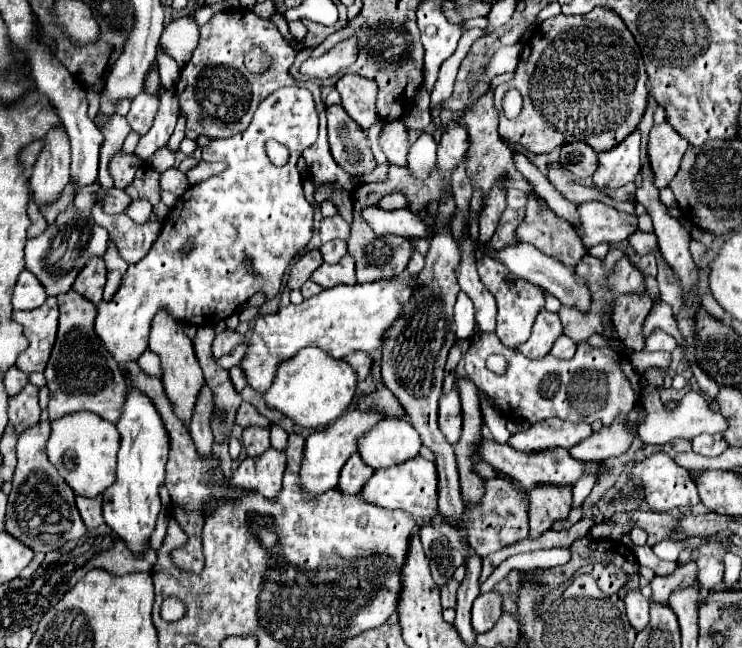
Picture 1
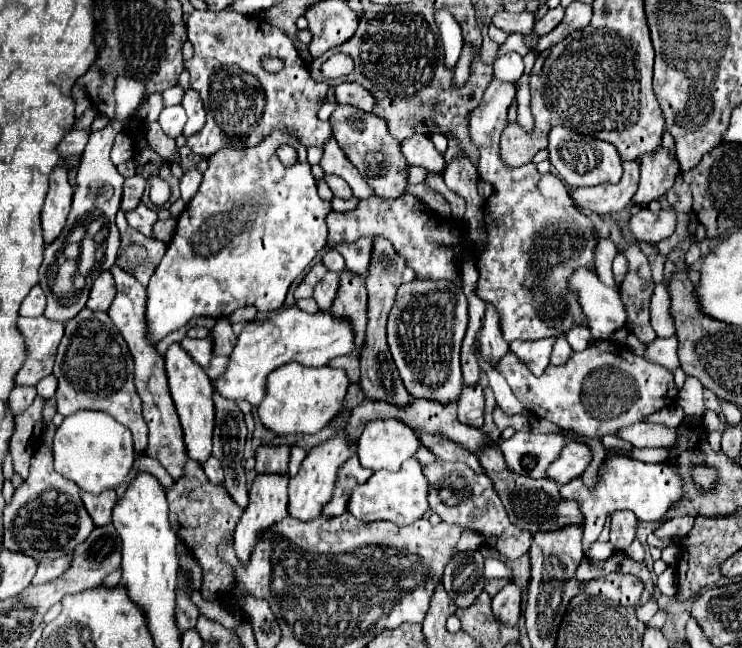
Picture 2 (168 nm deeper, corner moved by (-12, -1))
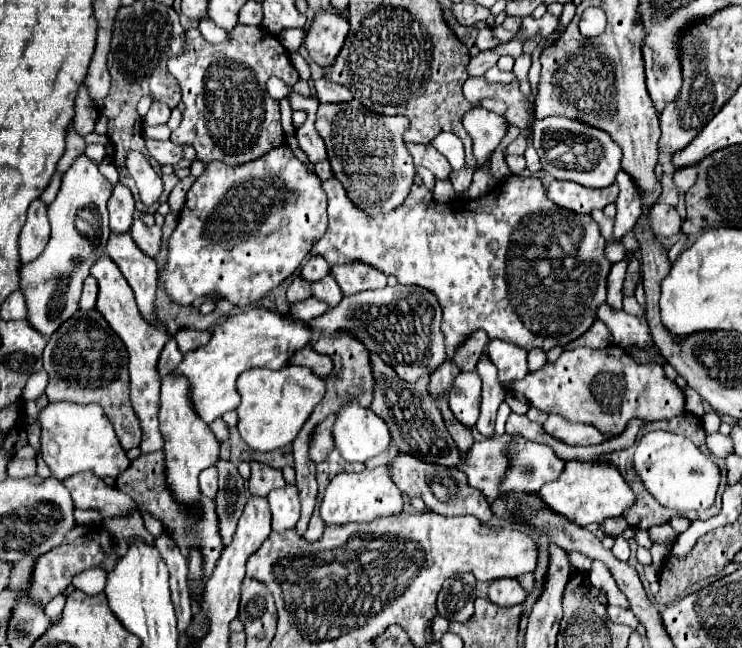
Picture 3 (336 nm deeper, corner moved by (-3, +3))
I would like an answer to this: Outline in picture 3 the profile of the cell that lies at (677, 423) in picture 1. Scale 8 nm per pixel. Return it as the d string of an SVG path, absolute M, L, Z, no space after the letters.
M549 415L549 419L543 423L545 431L569 445L599 445L611 439L609 433L599 431L593 425L577 425L563 421L559 415Z

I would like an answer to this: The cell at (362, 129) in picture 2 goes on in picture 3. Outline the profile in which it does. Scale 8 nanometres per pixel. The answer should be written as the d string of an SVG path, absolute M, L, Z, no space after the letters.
M353 99L347 103L321 103L315 127L327 145L335 179L343 183L351 201L367 215L391 211L405 201L415 177L415 165L403 141L403 131L407 129L405 117L369 111Z

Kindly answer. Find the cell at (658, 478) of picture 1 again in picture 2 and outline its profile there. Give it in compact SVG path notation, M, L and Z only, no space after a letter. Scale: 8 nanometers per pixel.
M610 457L598 469L598 481L594 487L586 487L582 479L572 479L566 485L560 485L560 495L566 499L576 499L580 503L580 511L586 517L584 525L584 553L598 539L604 521L610 513L628 509L640 521L658 521L670 507L674 507L682 497L682 481L678 477L676 467L668 463L642 463L626 457Z

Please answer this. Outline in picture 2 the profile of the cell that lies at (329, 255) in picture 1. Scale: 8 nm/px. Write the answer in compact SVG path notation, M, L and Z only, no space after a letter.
M328 249L322 257L322 263L328 271L338 271L340 273L344 269L344 259L340 257L340 253L336 249Z

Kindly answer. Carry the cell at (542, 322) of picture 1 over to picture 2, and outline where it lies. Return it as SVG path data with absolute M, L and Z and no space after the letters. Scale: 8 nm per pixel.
M540 339L540 341L510 341L510 351L520 357L528 369L538 377L548 367L550 351L556 339Z

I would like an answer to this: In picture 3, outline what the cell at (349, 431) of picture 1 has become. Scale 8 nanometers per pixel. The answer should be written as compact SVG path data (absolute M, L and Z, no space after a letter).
M285 485L283 489L273 489L269 495L269 507L273 515L273 531L287 531L293 529L299 521L301 513L301 499L297 485Z

